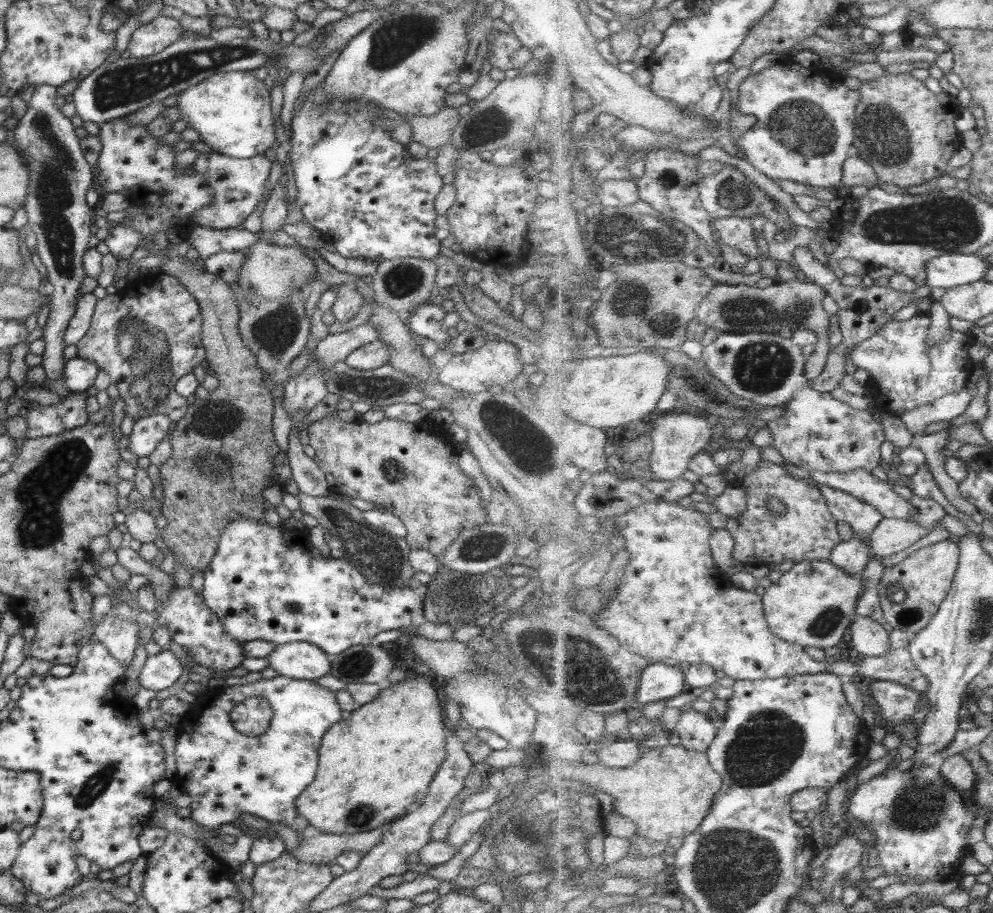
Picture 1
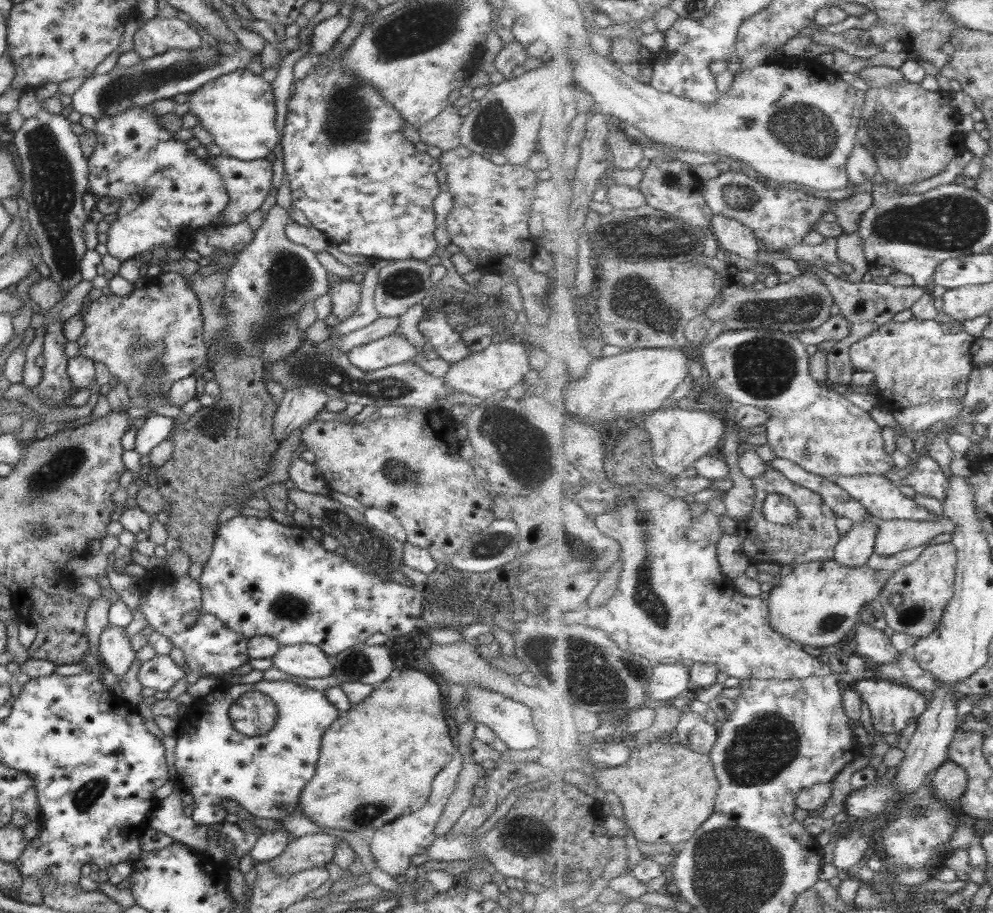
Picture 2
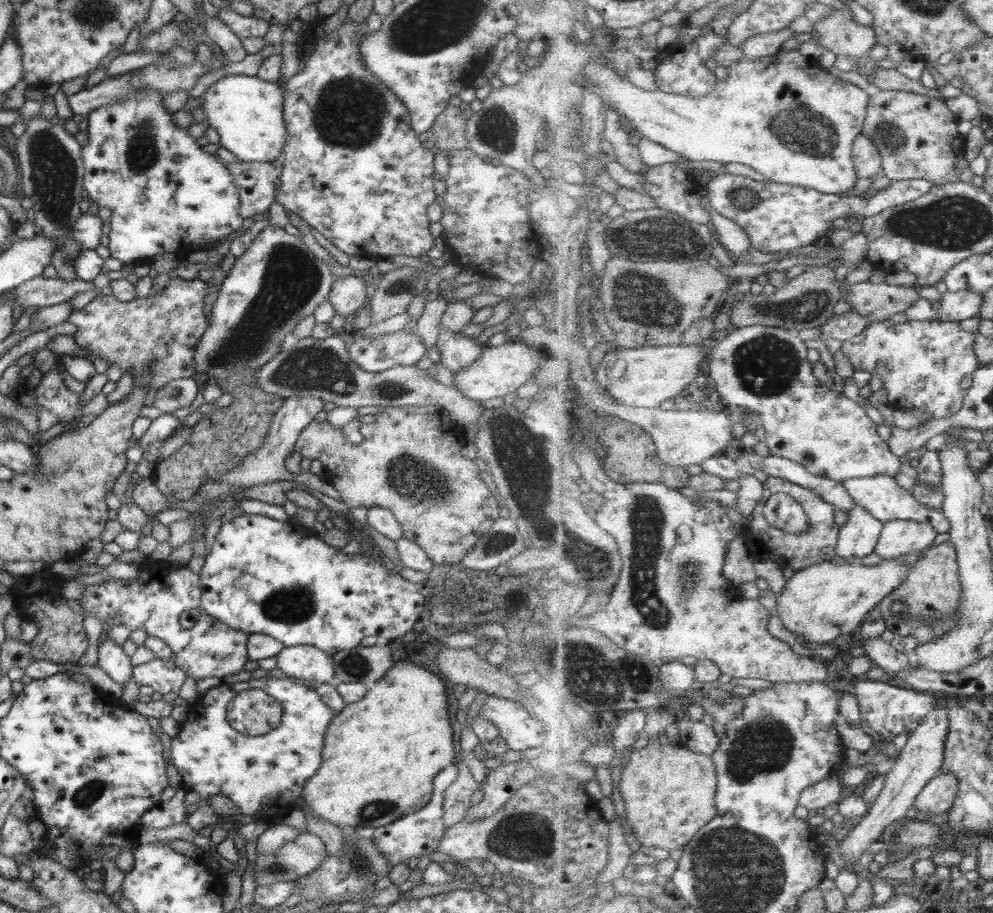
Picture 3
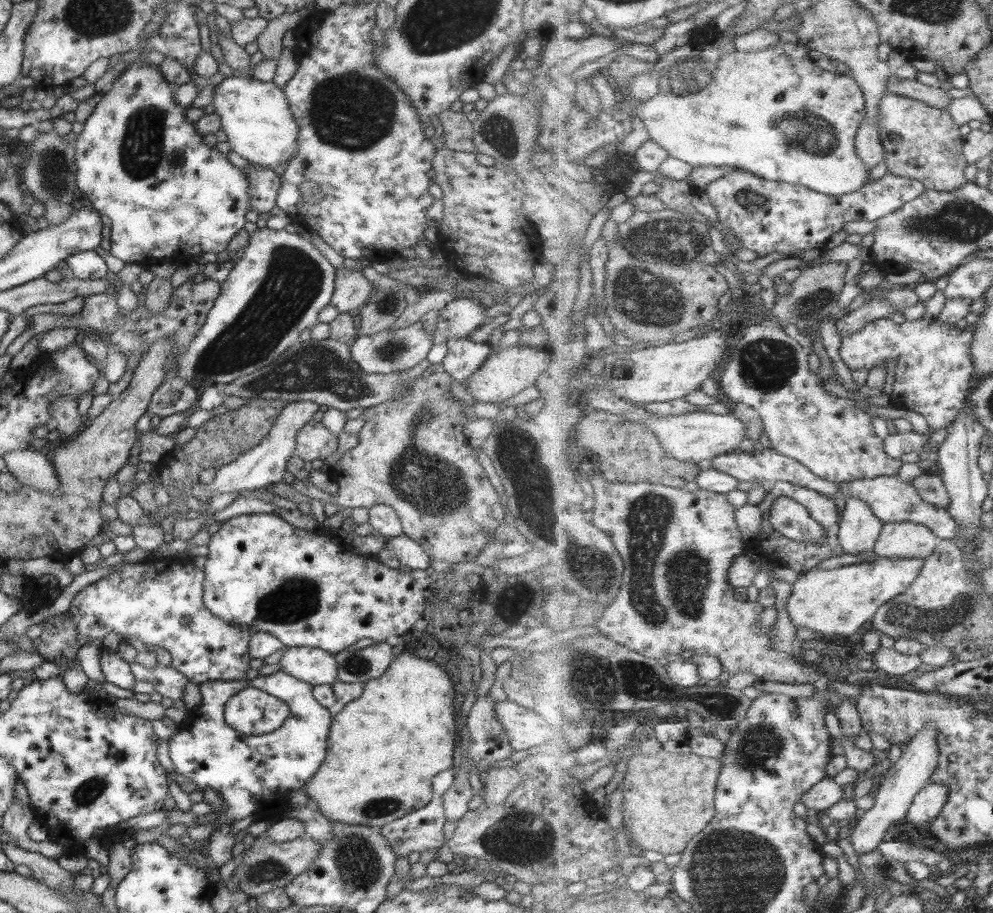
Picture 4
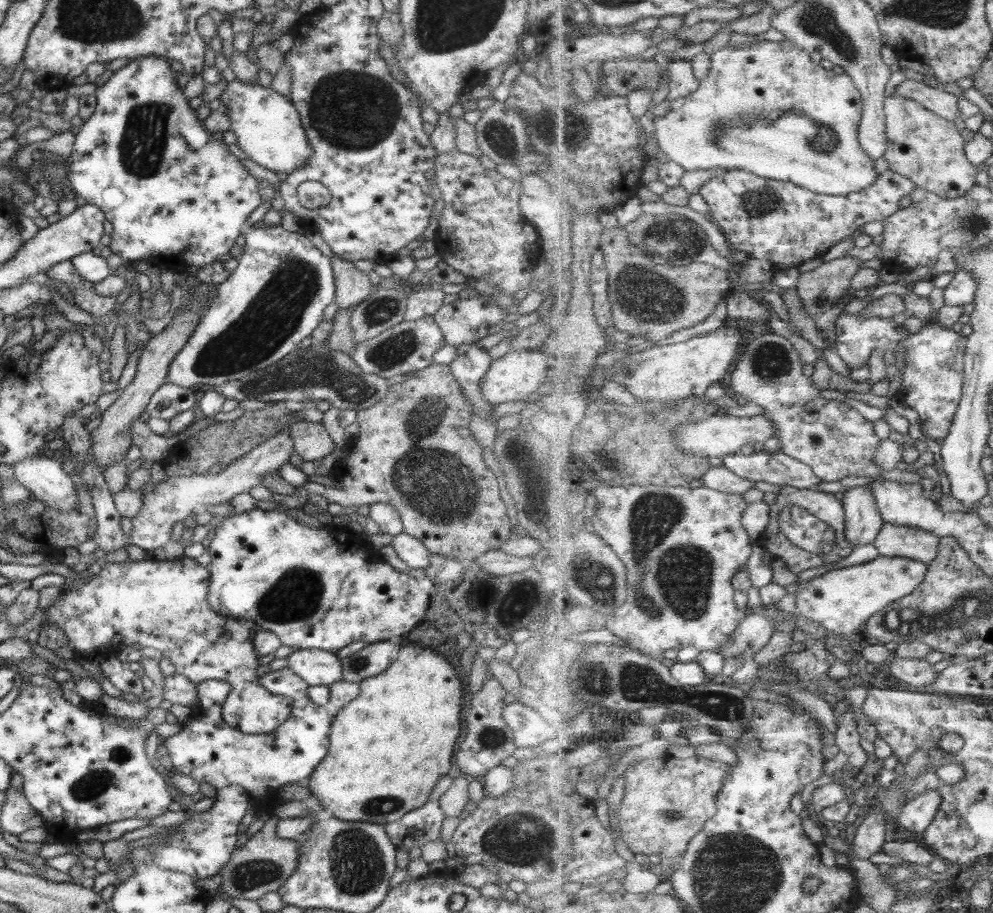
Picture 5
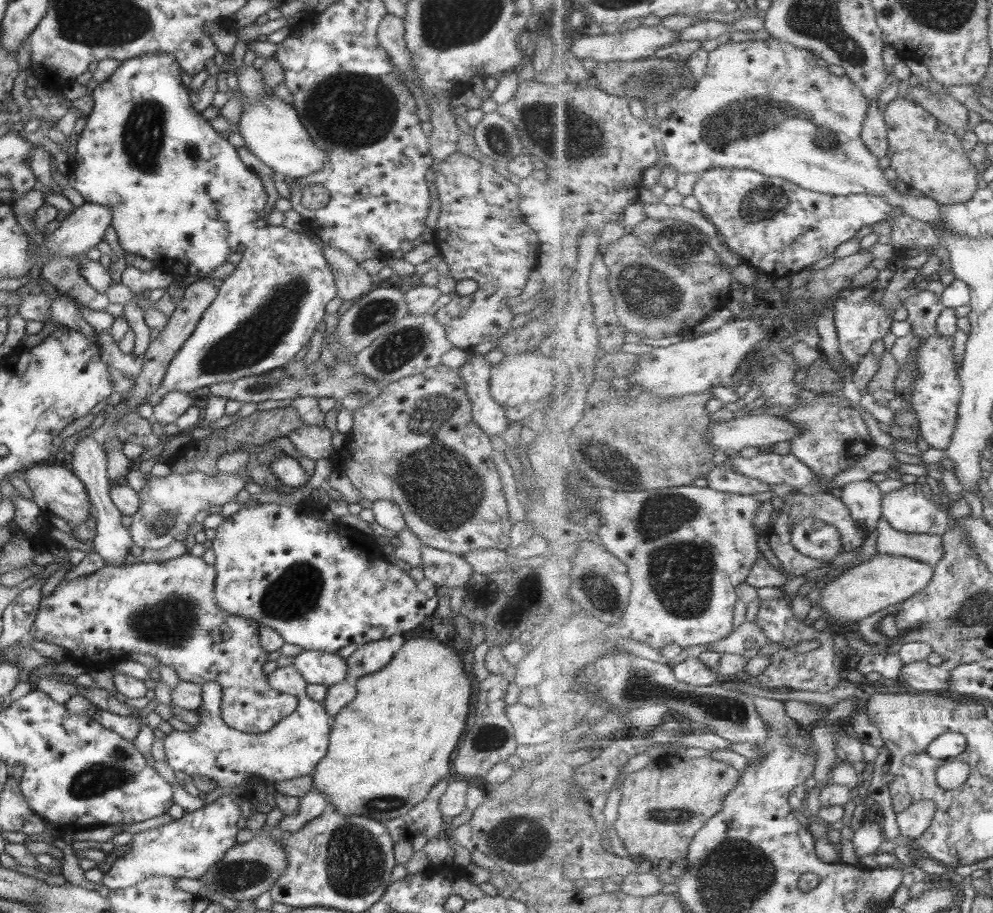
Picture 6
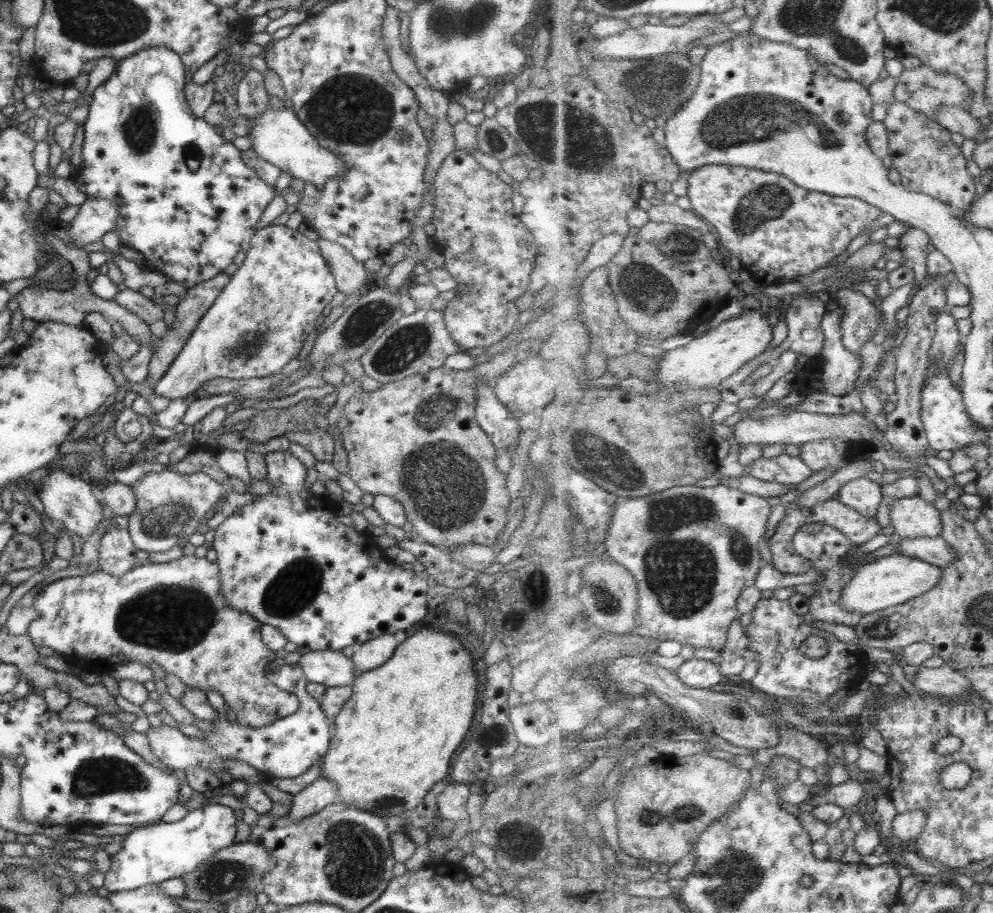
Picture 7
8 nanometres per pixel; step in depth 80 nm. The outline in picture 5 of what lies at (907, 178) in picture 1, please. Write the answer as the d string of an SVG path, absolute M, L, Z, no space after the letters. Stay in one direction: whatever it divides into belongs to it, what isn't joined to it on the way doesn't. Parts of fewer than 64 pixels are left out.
M887 96L884 102L887 153L884 159L889 169L906 178L921 189L944 198L965 197L977 185L977 172L967 159L965 140L954 121L949 121L929 110L919 101L906 96Z

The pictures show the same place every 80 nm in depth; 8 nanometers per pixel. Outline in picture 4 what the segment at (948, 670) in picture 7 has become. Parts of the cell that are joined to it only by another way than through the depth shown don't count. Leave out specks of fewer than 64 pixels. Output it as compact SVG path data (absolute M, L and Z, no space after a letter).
M894 647L882 648L874 654L873 662L880 672L885 673L892 679L899 679L913 670L917 670L923 664L919 655L905 655L898 652Z

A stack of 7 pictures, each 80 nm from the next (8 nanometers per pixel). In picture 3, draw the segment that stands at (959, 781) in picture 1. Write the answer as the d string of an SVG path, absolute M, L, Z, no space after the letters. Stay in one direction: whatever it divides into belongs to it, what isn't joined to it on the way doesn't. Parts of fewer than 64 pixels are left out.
M941 772L928 782L914 806L924 814L938 814L942 818L953 806L957 793L958 778L950 772Z

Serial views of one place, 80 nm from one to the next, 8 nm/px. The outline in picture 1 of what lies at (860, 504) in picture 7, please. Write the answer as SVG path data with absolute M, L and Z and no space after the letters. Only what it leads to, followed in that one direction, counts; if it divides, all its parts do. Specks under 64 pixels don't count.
M853 534L850 539L841 541L833 549L829 560L836 563L844 571L848 571L854 575L861 575L868 567L870 550L870 542L868 543L865 539Z

